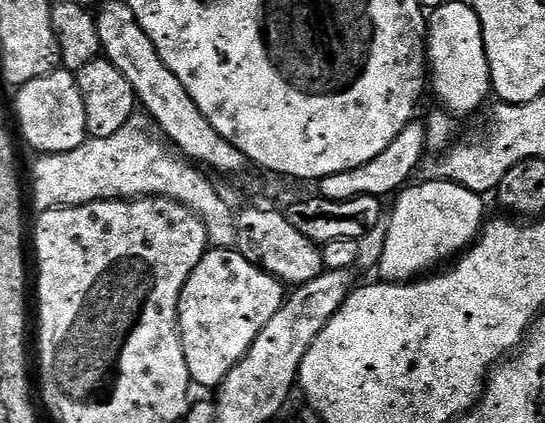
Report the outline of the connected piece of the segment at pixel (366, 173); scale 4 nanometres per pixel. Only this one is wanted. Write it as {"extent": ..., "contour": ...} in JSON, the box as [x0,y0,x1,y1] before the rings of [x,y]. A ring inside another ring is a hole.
{"extent":[316,121,426,201],"contour":[[[412,121],[372,161],[360,165],[356,169],[348,169],[344,173],[332,173],[328,177],[317,180],[316,187],[319,187],[321,198],[332,201],[348,201],[352,197],[364,197],[365,195],[377,195],[379,197],[390,197],[402,190],[415,178],[414,170],[421,168],[424,163],[422,155],[426,150],[426,124],[422,121]]]}

